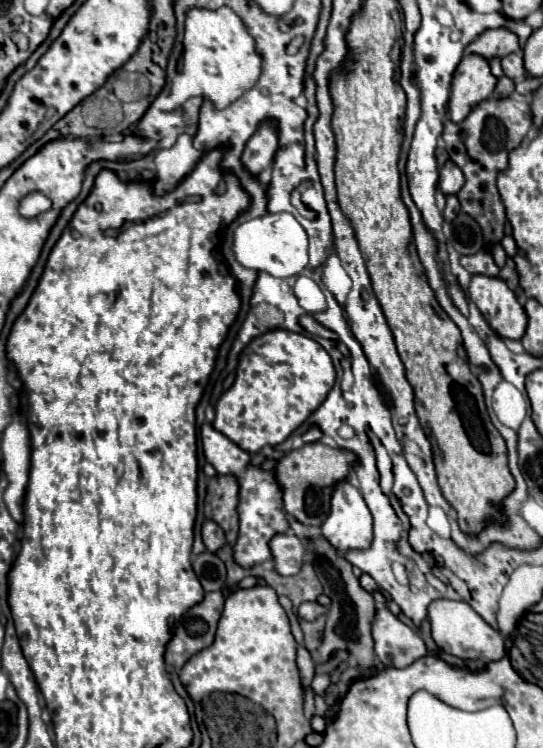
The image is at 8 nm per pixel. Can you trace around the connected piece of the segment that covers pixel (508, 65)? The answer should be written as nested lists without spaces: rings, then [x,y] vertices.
[[[508,54],[502,58],[502,70],[508,78],[512,80],[522,80],[526,78],[526,68],[524,68],[524,60],[520,54]]]

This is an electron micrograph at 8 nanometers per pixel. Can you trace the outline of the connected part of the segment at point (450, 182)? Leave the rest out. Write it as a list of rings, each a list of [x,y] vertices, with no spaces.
[[[448,160],[442,168],[440,168],[440,178],[438,178],[438,188],[444,194],[458,194],[458,190],[464,186],[464,174],[460,172],[460,168],[456,164],[452,164],[452,160]]]

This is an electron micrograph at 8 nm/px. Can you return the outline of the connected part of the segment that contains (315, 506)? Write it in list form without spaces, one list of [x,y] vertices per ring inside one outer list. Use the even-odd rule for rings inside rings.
[[[322,442],[304,444],[302,448],[284,454],[274,466],[274,476],[276,476],[276,482],[282,490],[284,510],[290,516],[294,516],[296,520],[300,520],[302,524],[320,526],[328,516],[328,510],[330,510],[328,500],[332,496],[334,484],[348,476],[348,466],[354,460],[356,458],[352,452],[346,452],[340,448],[330,448]],[[306,494],[308,494],[308,502],[306,502]]]

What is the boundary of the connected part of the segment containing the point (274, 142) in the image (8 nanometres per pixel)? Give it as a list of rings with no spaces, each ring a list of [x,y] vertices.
[[[266,120],[248,140],[246,150],[242,154],[242,162],[252,174],[258,176],[272,162],[276,150],[278,150],[278,122]]]

